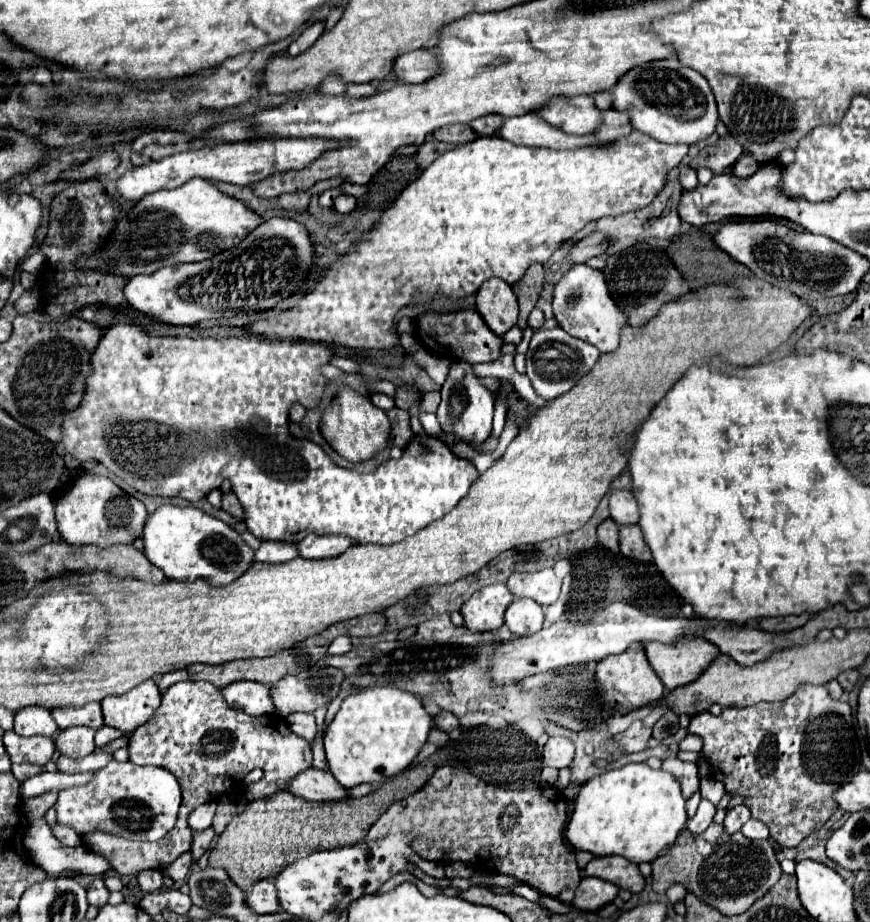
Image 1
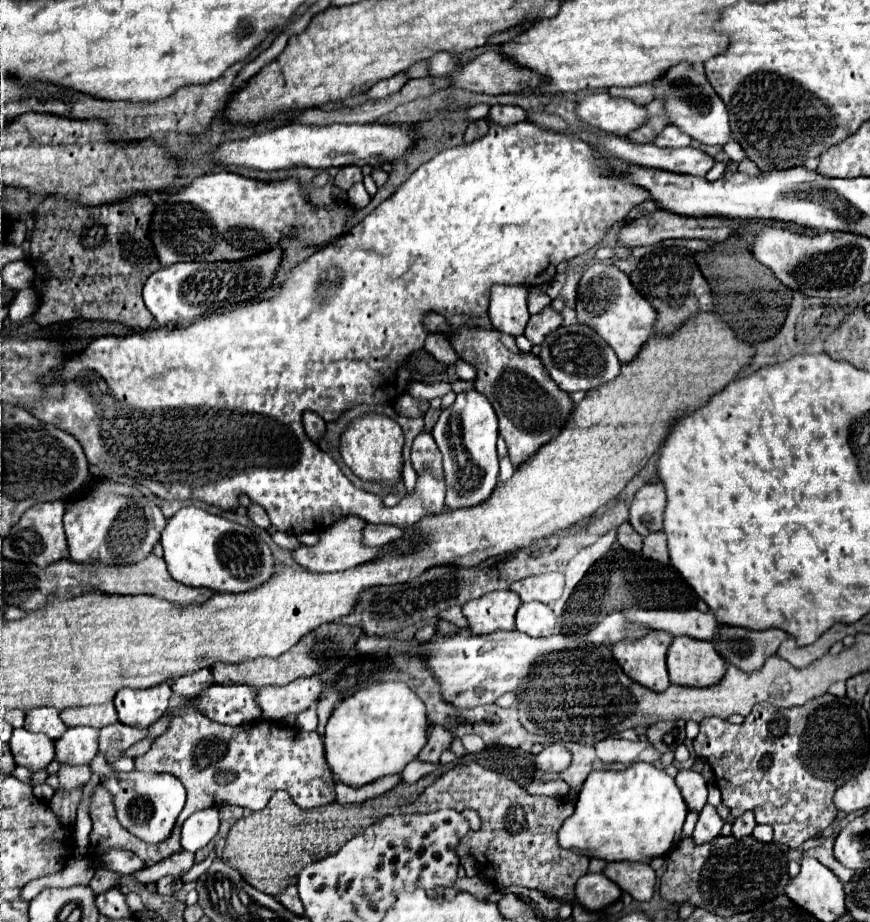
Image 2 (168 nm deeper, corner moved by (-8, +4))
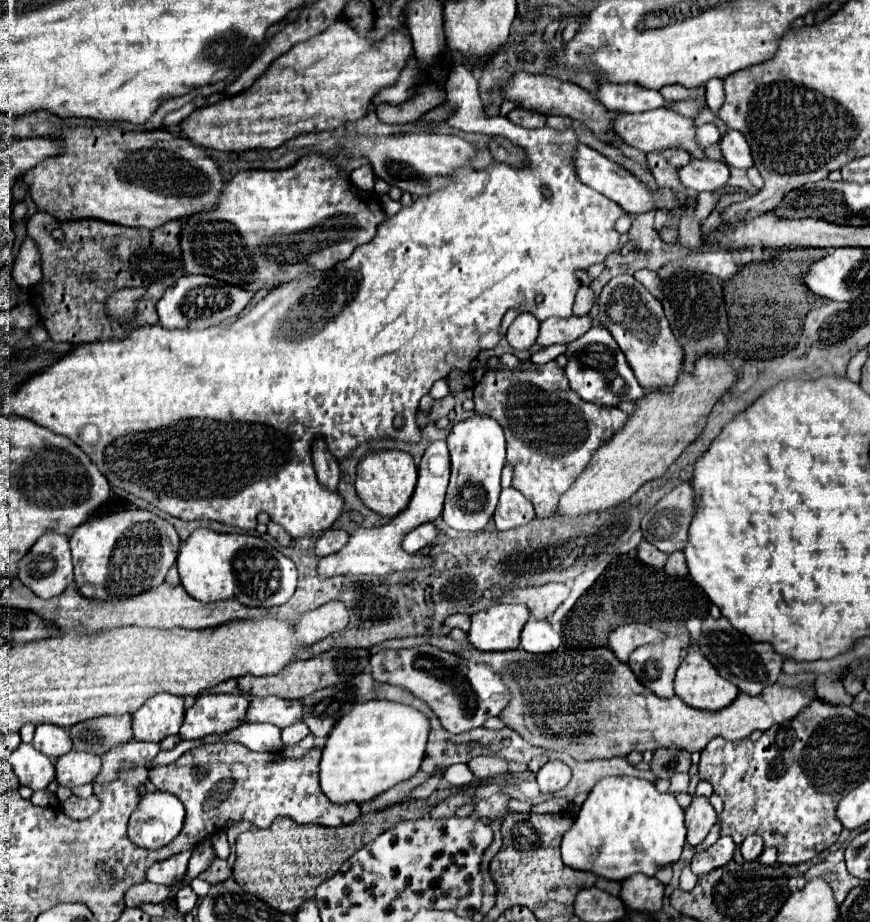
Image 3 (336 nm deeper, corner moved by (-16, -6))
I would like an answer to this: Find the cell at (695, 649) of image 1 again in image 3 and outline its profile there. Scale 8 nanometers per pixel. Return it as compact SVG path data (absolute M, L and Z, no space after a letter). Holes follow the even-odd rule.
M696 644L688 648L688 656L676 672L674 690L688 706L702 710L720 710L740 692L732 682L722 678L708 660L704 660L704 654L700 654Z

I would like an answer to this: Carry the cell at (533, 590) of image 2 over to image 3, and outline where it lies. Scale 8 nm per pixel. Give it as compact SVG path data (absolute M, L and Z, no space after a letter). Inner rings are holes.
M544 584L536 588L518 588L508 592L500 602L526 604L530 614L538 620L548 618L568 598L570 588L566 584Z

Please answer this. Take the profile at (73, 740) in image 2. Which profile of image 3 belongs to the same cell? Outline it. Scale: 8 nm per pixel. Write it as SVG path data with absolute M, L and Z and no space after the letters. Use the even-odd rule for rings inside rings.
M70 750L56 760L56 780L60 786L82 786L92 782L100 770L102 758L98 754L88 754L82 750Z

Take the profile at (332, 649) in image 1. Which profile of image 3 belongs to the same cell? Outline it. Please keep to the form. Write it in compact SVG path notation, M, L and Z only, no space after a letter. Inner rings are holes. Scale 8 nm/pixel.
M432 644L404 650L380 650L370 656L370 666L372 676L378 682L408 688L414 696L422 698L440 718L442 726L452 734L484 726L484 722L490 716L498 716L510 700L508 686L504 684L500 674L492 670L492 666L472 662L464 656L440 650Z

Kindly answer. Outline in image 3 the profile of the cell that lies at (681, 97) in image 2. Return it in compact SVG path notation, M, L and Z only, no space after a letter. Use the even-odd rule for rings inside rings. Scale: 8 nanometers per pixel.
M726 130L726 134L720 138L720 150L724 154L726 164L744 170L752 166L752 154L748 142L738 130Z

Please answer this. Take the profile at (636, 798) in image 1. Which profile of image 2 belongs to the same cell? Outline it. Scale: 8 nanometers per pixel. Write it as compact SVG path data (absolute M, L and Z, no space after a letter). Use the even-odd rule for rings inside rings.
M634 762L624 770L592 772L586 778L574 814L558 830L558 844L606 862L650 862L674 848L686 814L674 778L652 764Z

